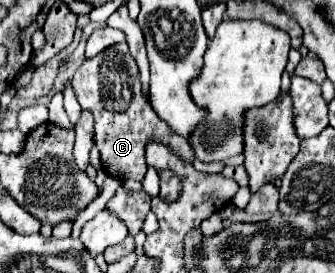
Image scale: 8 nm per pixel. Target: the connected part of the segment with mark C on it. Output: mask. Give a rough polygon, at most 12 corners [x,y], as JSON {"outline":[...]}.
{"outline":[[125,42],[71,84],[109,176],[141,182],[147,140],[193,160],[145,100]]}

